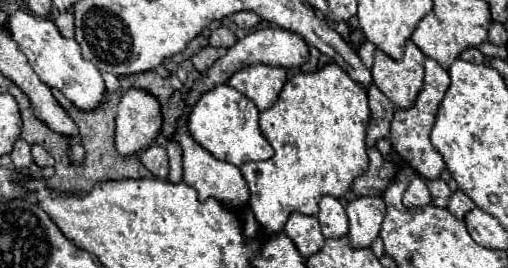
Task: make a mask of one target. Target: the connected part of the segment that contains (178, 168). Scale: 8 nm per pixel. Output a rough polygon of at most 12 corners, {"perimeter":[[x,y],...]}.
{"perimeter":[[170,139],[168,181],[182,181],[182,147]]}

